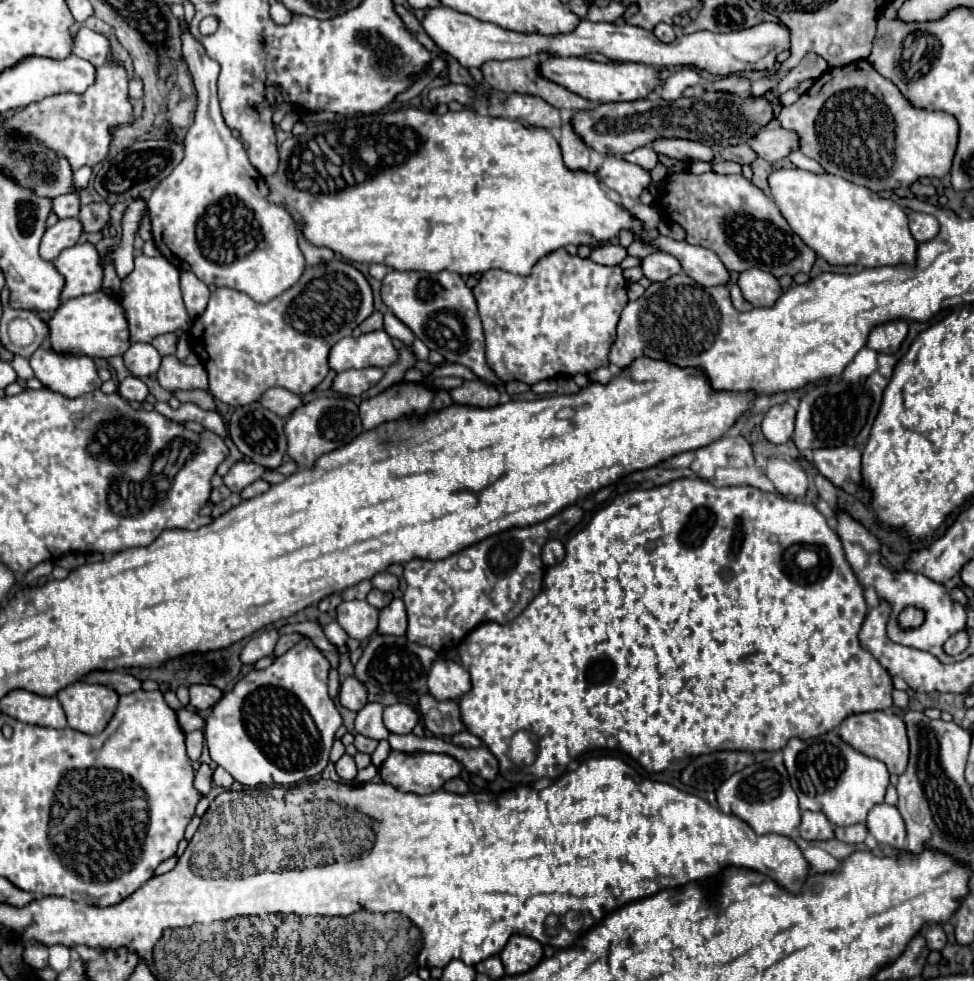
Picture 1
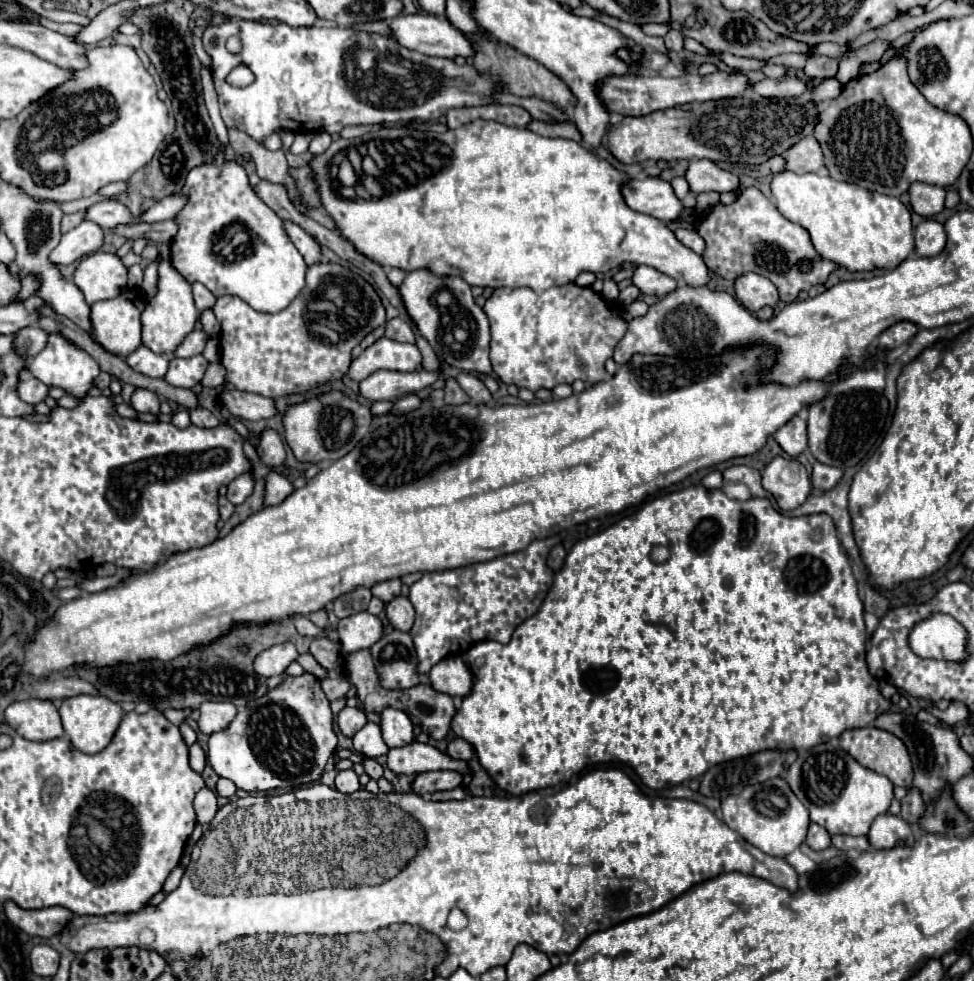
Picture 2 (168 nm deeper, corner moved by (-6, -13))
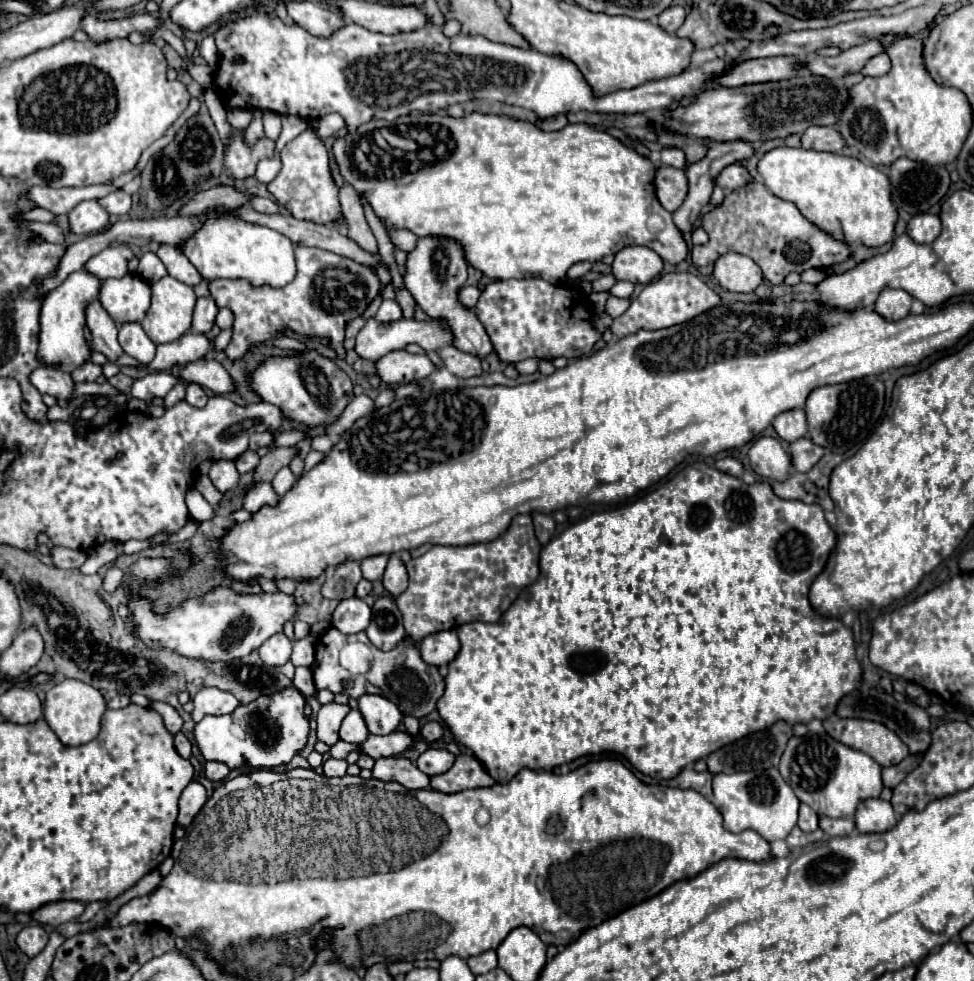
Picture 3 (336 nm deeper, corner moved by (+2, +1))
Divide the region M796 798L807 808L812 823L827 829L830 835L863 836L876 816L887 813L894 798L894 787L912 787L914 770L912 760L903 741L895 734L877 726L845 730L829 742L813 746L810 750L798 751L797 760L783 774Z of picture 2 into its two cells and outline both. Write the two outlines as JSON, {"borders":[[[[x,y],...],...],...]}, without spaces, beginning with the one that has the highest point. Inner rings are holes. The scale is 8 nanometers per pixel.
{"borders":[[[[869,725],[845,730],[838,739],[840,740],[840,748],[845,750],[852,758],[855,758],[861,766],[865,766],[865,768],[873,770],[877,774],[887,776],[894,784],[894,787],[899,786],[906,789],[912,787],[914,777],[912,760],[905,744],[895,734],[891,734],[891,732],[877,726]]],[[[838,737],[813,746],[810,750],[798,751],[797,760],[790,764],[783,776],[796,798],[807,808],[812,823],[823,826],[830,835],[866,835],[874,818],[887,813],[894,798],[894,784],[891,780],[887,776],[861,766],[855,758],[840,748]]]]}

